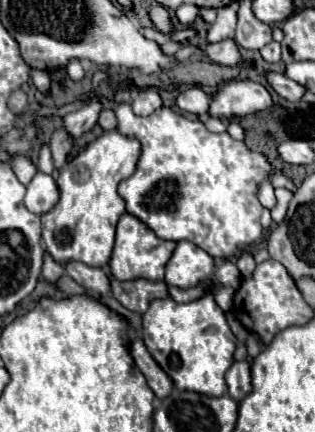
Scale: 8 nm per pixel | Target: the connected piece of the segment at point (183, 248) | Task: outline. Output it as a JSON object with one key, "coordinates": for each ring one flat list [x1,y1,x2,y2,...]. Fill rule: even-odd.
{"coordinates":[[179,241,167,267,165,267,165,283,181,289,189,289,205,281,215,269,213,257,199,249,195,243]]}

